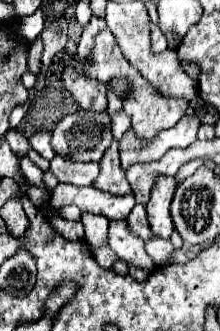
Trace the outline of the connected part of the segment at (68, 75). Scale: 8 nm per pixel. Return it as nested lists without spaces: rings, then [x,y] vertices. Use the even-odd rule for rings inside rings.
[[[64,69],[62,73],[62,85],[66,91],[72,93],[72,97],[78,101],[82,109],[90,111],[106,111],[106,95],[104,95],[104,83],[92,81],[78,73],[76,69]]]

